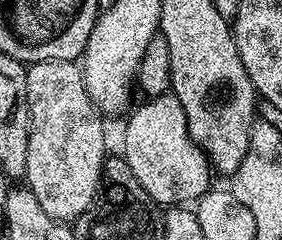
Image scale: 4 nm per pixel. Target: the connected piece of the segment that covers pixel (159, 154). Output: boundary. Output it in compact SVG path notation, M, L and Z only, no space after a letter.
M171 91L142 102L142 105L138 109L136 106L127 117L129 122L125 125L125 150L123 150L126 163L131 167L135 179L139 179L143 191L147 191L147 195L151 195L151 199L157 202L158 206L177 207L182 203L196 202L197 198L208 193L211 188L209 182L211 166L205 153L194 143L187 131L183 103L179 103L179 99Z

